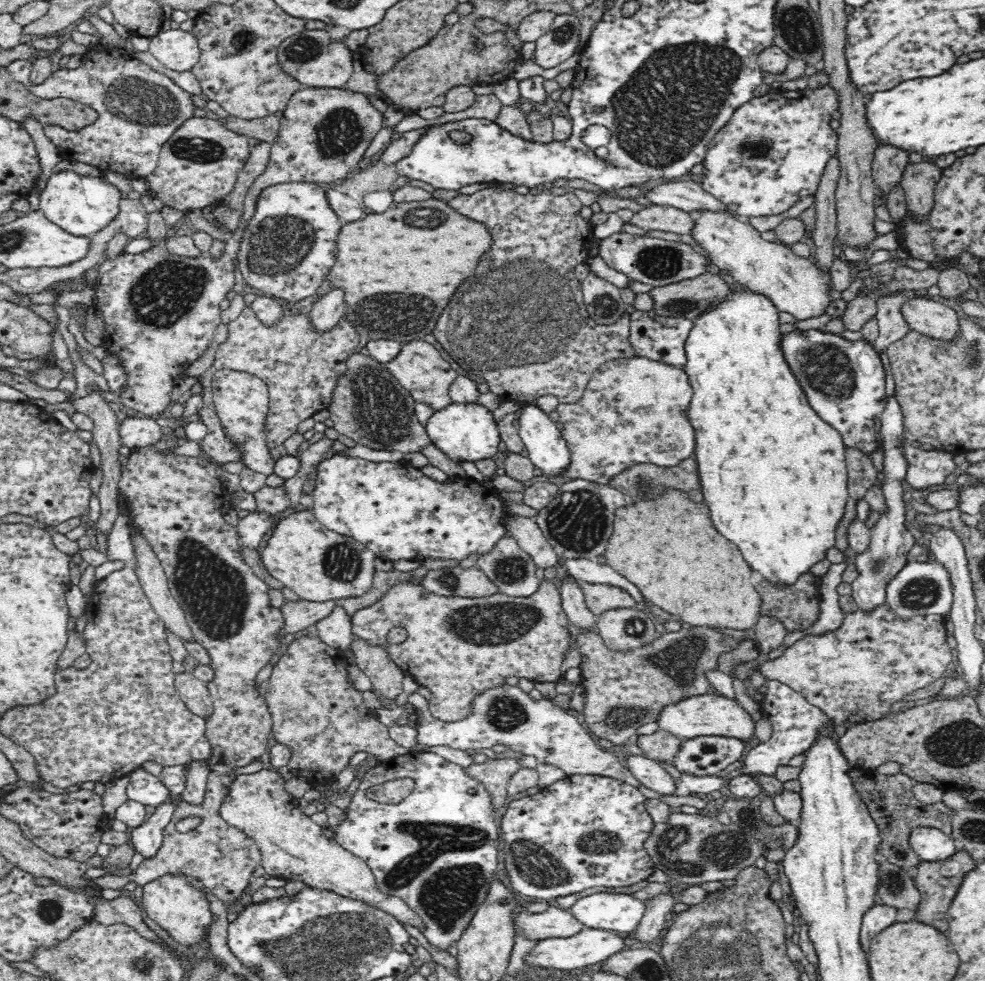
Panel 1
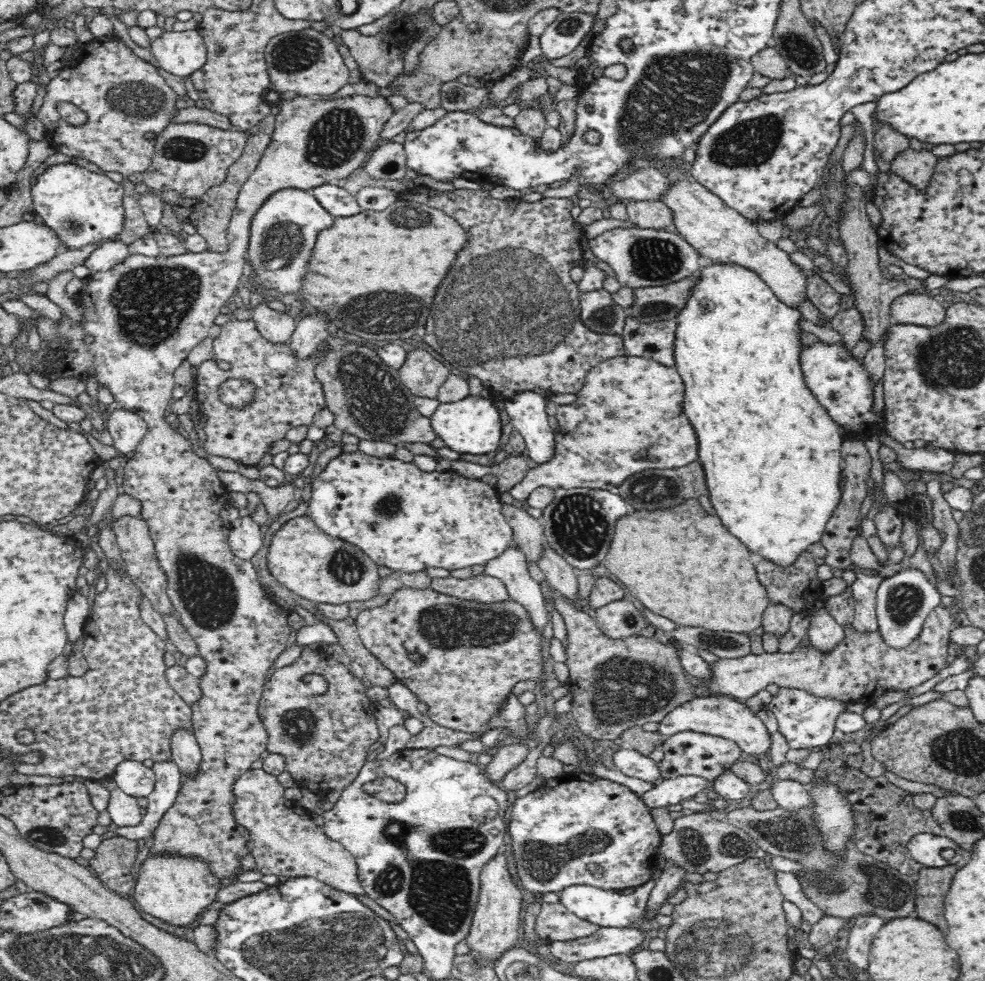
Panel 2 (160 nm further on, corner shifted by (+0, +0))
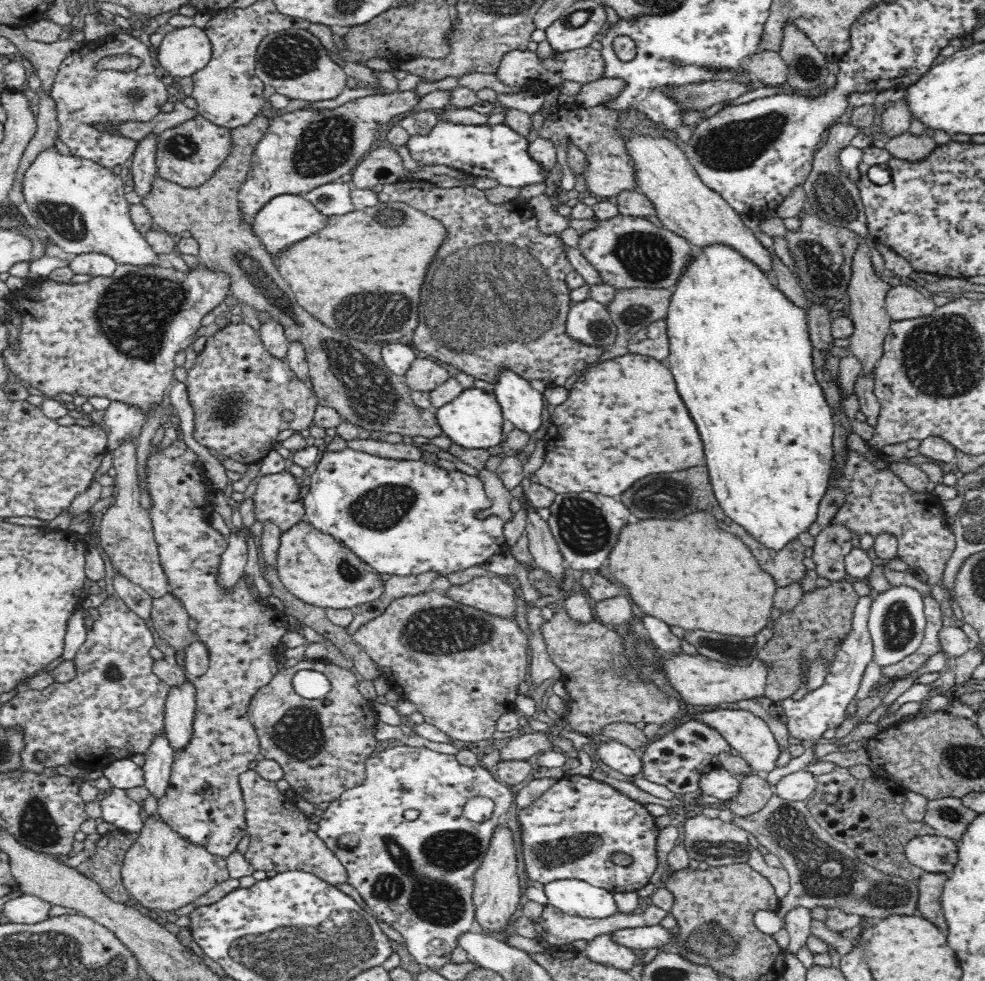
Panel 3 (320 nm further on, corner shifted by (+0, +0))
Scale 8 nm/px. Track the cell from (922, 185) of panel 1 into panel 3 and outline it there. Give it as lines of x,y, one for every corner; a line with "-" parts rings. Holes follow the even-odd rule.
909,130
887,138
882,143
888,152
891,152
898,158
904,160
922,160
924,156
928,156
934,146
937,144
932,136
922,134
914,134

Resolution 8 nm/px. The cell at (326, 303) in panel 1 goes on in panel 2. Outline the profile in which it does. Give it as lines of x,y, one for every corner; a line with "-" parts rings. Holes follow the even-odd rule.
312,311
309,317
300,320
296,325
289,346
297,358
308,359
324,345
330,331
333,328
327,315

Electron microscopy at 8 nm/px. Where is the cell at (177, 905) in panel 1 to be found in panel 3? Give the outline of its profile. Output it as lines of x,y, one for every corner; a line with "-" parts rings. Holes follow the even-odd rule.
141,812
144,825
124,854
121,882
134,901
154,910
170,912
191,904
214,886
230,878
224,856
216,856
205,846
192,844
155,814

